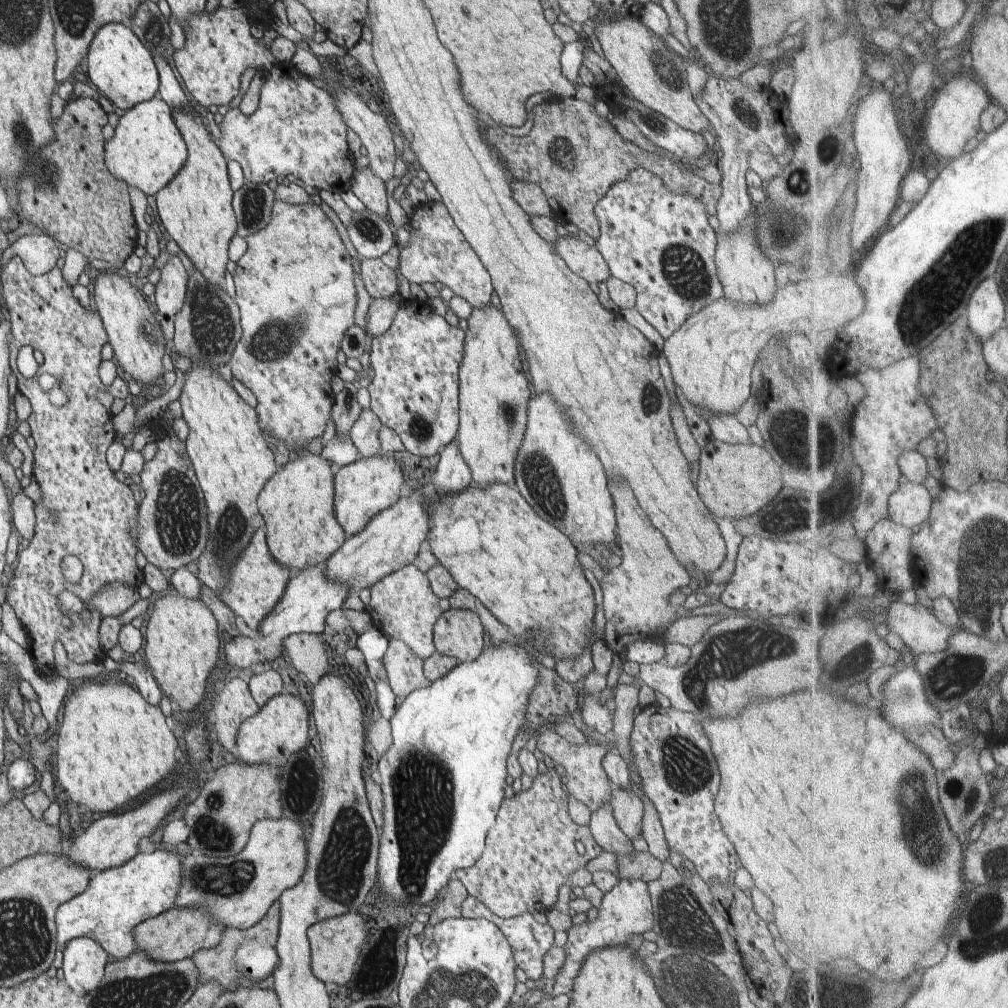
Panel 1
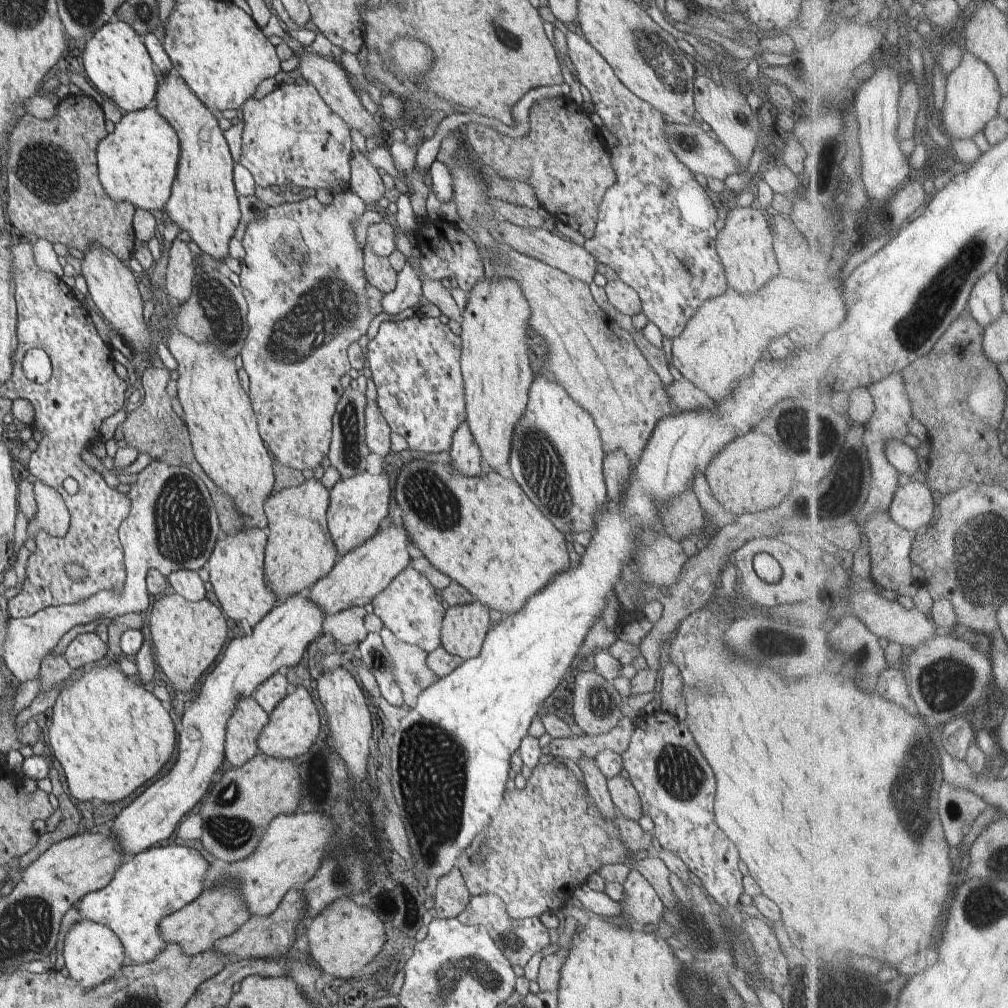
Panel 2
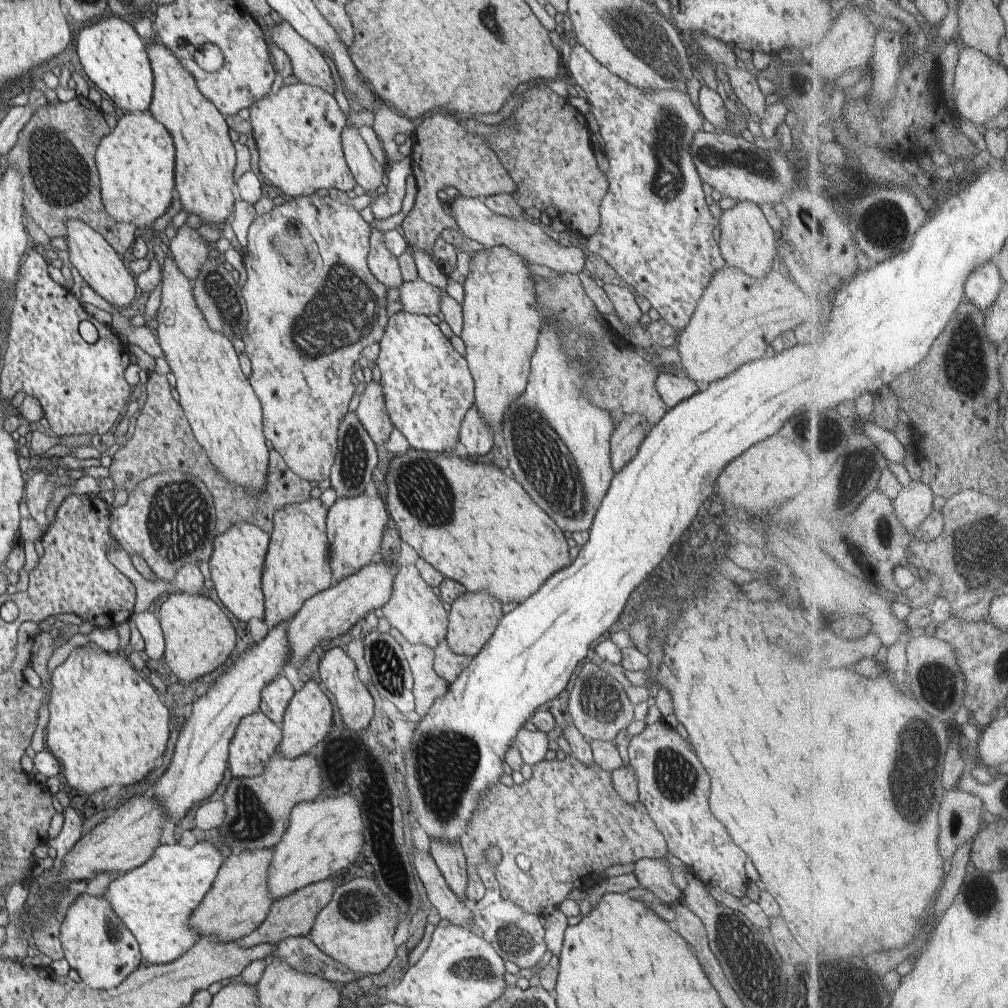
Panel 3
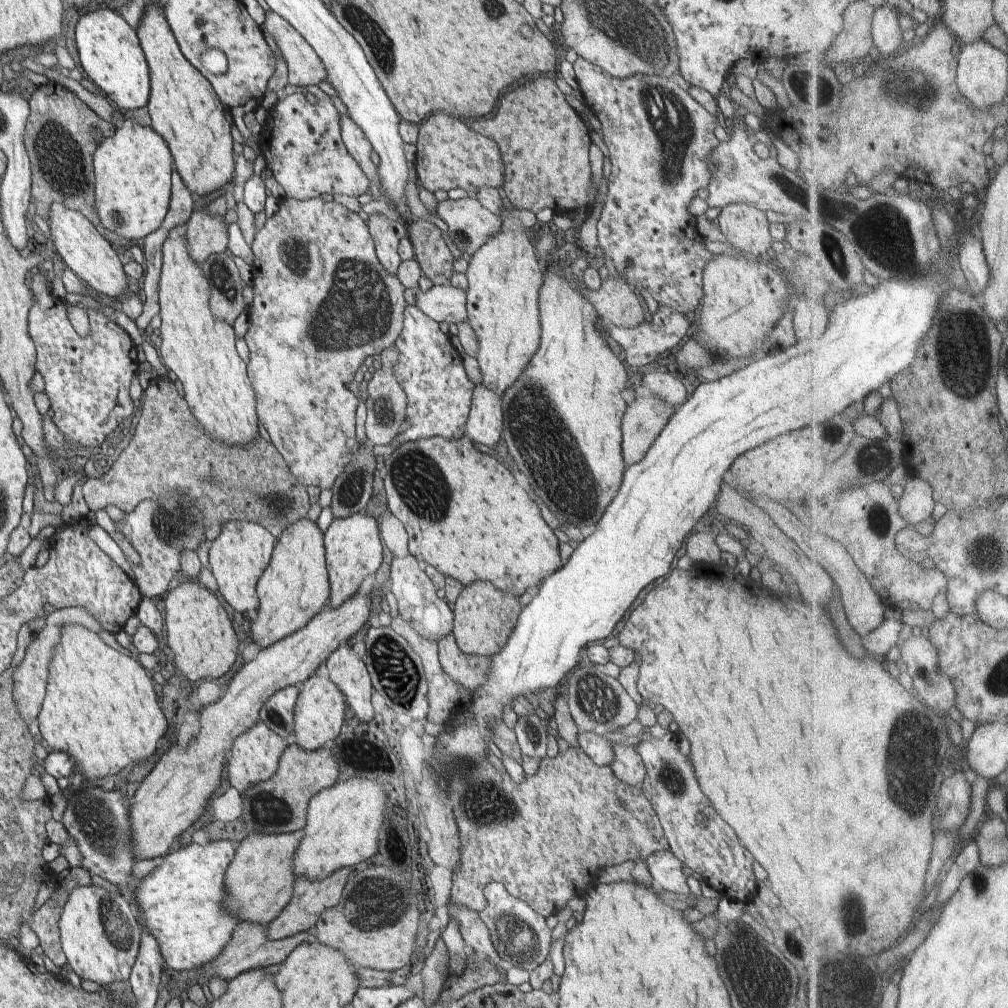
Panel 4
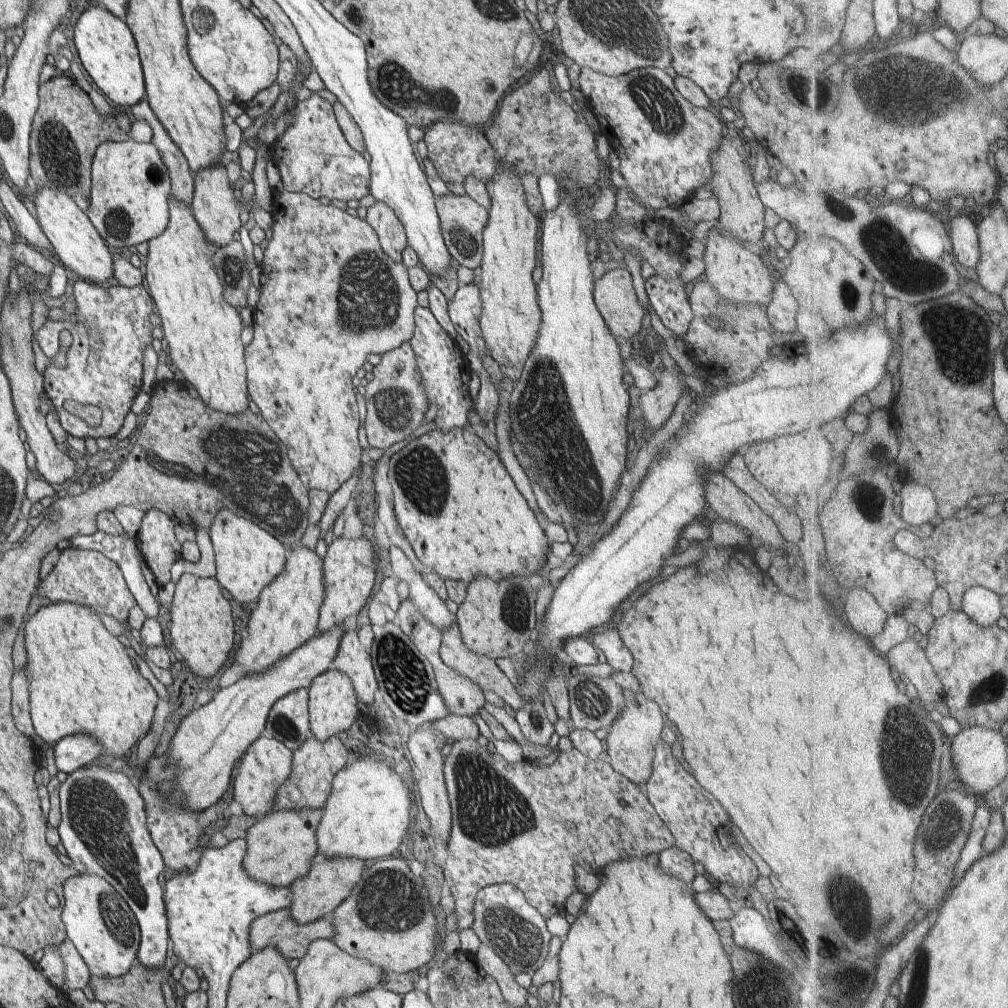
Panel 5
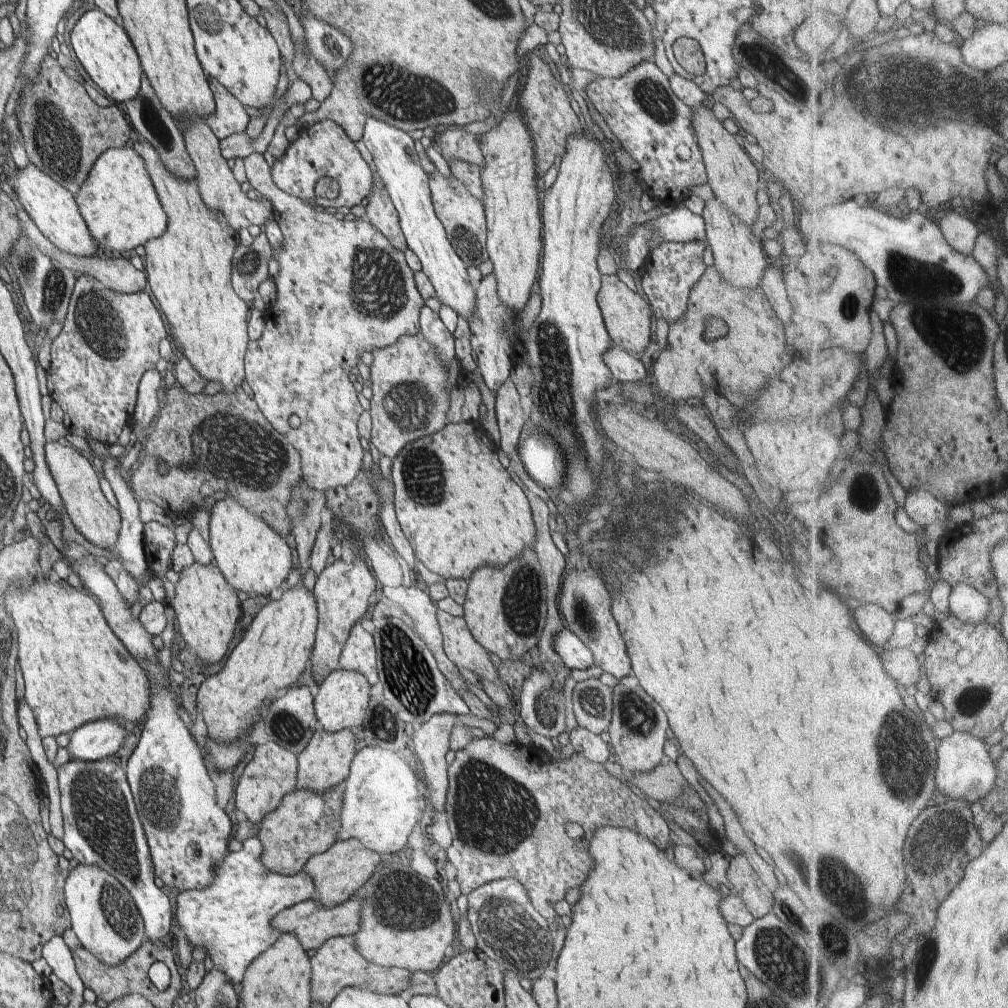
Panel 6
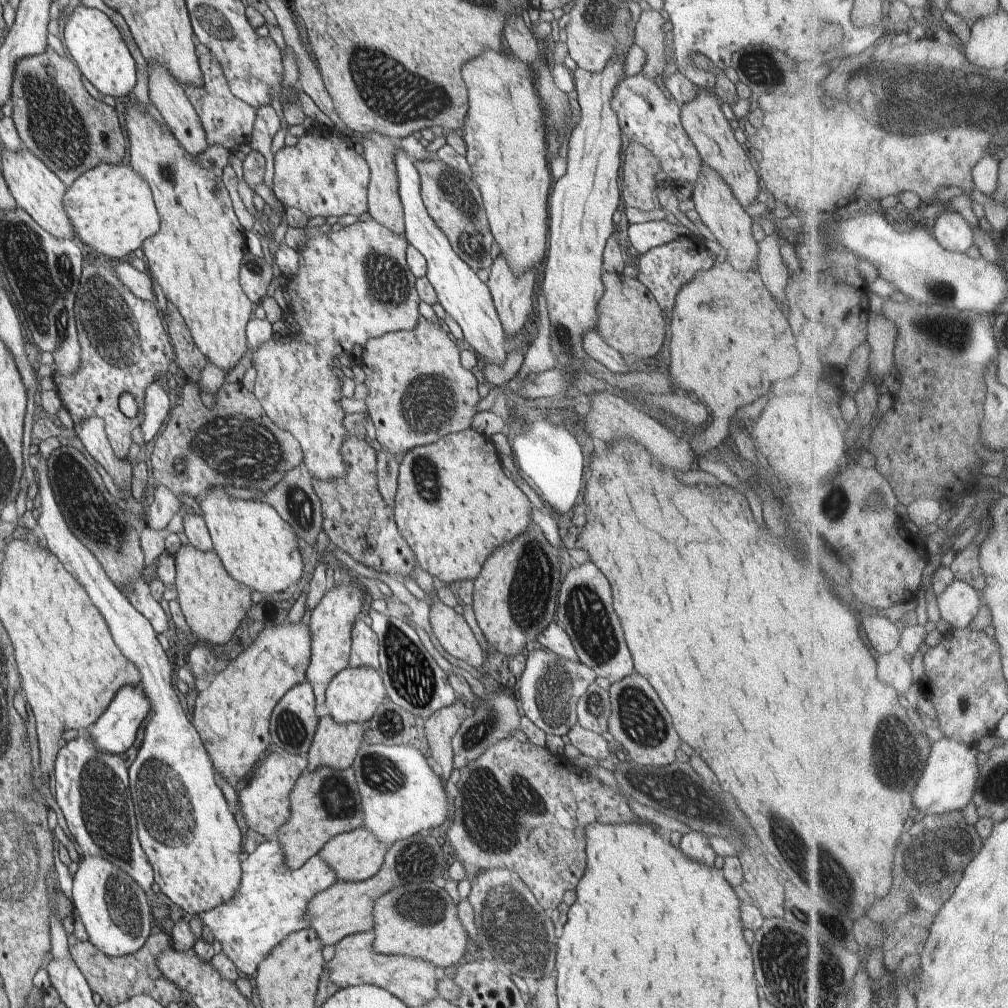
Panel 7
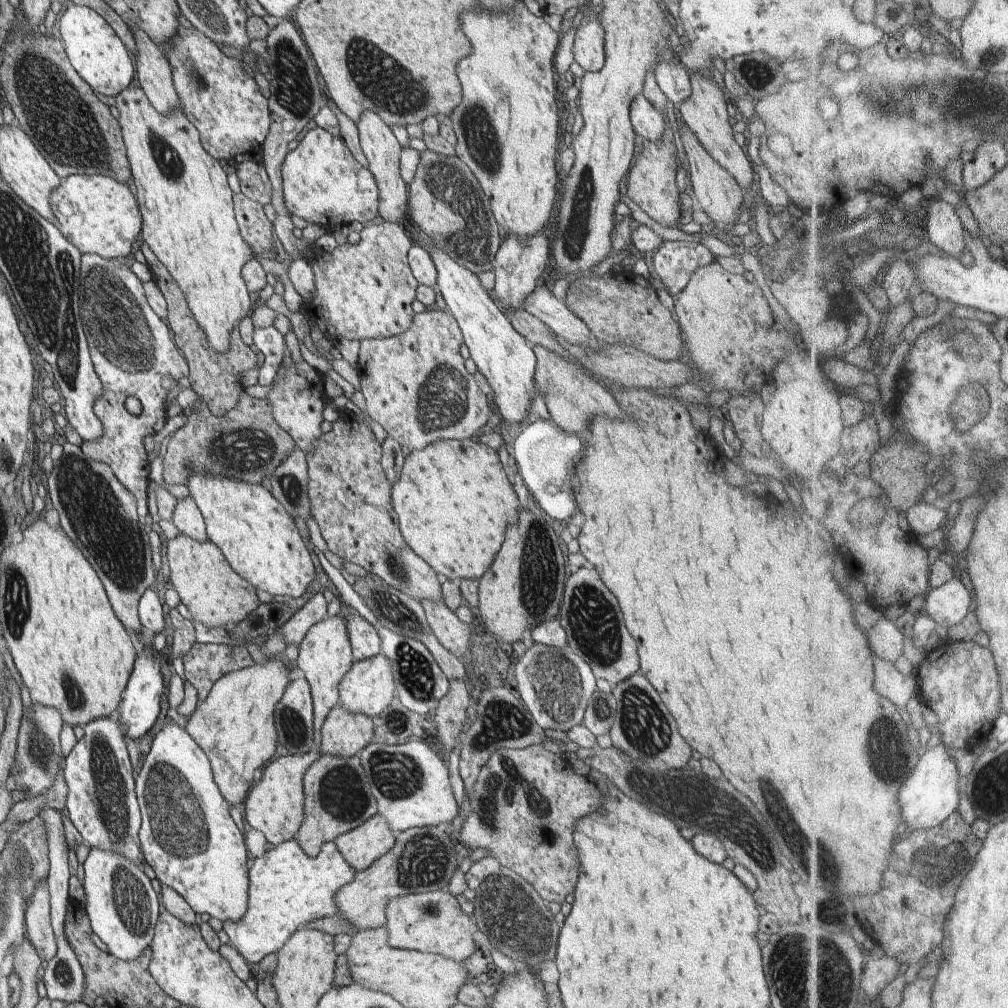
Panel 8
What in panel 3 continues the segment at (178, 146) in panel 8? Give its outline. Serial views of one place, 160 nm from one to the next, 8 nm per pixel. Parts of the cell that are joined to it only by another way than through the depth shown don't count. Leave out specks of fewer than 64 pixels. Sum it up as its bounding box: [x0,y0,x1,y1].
[152,209,270,493]

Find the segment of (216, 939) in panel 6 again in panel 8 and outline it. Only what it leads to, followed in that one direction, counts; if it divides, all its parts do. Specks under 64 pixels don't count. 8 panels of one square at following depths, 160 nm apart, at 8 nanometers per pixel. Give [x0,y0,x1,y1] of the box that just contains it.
[223,839,357,962]

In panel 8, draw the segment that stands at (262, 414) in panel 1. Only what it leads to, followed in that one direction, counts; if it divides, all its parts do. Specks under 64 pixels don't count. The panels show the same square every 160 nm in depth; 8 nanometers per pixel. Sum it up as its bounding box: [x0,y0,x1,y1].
[266,221,419,453]

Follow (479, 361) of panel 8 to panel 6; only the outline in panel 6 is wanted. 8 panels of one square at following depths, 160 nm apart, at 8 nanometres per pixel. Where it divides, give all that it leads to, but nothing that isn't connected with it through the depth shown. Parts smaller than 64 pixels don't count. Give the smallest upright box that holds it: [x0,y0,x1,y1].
[361,117,477,322]

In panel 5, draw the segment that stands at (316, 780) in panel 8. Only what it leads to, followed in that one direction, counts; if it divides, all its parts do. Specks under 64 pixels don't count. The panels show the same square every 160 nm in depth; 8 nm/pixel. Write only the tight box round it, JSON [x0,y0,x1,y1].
[243,808,324,887]

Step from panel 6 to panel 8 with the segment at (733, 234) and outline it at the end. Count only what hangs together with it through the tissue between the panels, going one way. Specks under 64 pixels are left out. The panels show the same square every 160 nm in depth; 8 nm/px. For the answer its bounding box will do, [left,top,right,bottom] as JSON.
[675,124,745,226]

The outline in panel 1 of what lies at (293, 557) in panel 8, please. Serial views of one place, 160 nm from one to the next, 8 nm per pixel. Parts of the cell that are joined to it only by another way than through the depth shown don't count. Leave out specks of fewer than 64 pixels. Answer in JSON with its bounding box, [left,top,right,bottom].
[219,529,291,630]

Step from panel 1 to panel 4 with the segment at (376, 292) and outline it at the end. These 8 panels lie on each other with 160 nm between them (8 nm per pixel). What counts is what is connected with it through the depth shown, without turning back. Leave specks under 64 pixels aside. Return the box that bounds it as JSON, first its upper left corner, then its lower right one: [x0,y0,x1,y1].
[367,214,408,276]

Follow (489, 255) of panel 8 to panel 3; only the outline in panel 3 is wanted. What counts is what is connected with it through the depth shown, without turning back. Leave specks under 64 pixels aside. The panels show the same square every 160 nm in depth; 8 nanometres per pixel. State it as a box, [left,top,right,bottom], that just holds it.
[447,195,587,275]

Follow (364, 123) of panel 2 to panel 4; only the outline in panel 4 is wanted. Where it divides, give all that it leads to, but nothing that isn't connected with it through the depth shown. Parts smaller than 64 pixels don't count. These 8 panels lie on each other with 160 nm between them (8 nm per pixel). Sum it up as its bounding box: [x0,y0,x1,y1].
[262,9,328,87]

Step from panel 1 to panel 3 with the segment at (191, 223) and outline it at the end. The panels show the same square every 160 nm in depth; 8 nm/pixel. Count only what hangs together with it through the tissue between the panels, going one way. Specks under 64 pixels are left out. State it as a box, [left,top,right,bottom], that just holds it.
[146,36,237,227]

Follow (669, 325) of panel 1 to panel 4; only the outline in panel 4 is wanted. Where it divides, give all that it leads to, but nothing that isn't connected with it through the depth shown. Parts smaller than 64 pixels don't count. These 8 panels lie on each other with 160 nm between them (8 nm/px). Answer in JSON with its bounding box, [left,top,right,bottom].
[573,57,719,317]

